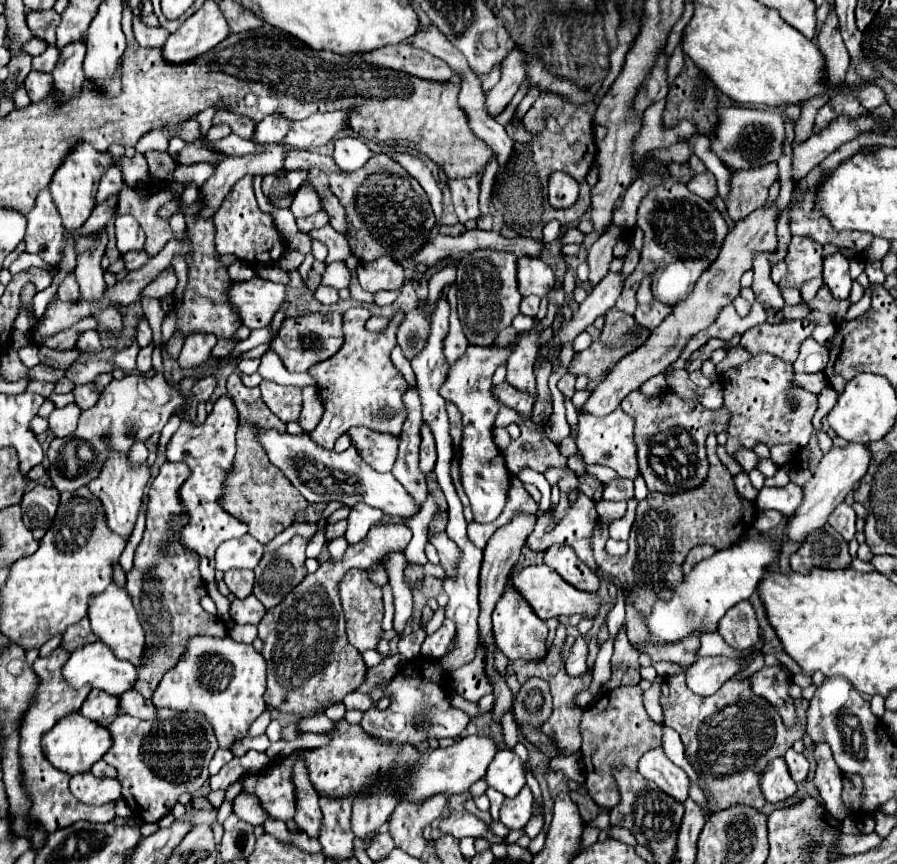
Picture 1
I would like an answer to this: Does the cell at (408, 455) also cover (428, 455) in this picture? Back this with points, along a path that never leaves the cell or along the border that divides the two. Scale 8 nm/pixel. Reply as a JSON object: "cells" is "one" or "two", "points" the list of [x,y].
{"cells":"two","points":[[424,424],[421,429],[422,441],[420,444],[420,468],[421,471],[427,477]]}

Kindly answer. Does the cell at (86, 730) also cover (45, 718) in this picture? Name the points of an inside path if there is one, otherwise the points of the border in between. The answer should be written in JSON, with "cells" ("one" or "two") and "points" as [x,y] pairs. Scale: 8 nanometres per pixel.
{"cells":"two","points":[[72,776],[64,771],[55,769],[49,763],[49,760],[45,757],[41,741],[61,719],[80,712]]}

